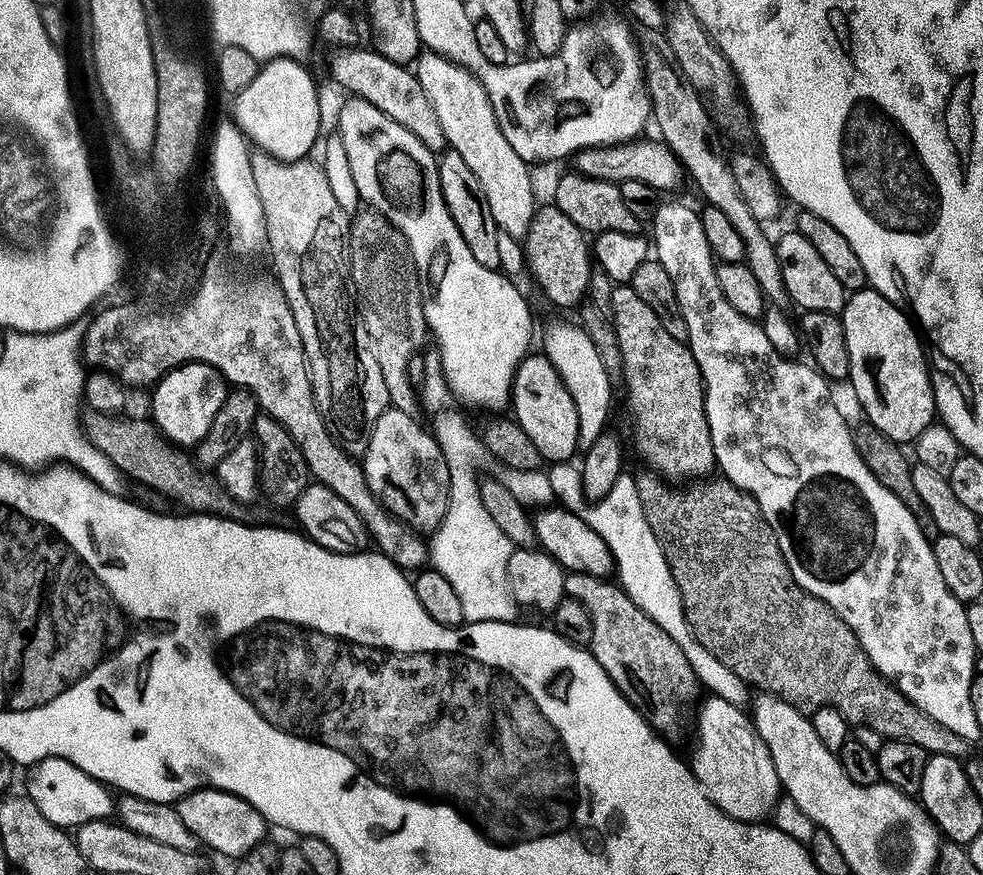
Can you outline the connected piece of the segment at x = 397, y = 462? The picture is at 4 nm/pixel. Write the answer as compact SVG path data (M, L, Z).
M387 408L374 422L370 442L362 457L365 482L374 498L408 528L419 534L432 534L446 514L450 494L450 473L438 442L427 427L402 410Z

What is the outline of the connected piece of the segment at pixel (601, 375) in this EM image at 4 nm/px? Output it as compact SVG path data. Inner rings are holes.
M554 322L547 326L544 332L543 355L558 370L563 385L574 399L575 409L578 410L579 449L589 448L600 433L607 427L607 420L612 404L614 385L606 374L601 358L598 357L597 347L590 341L584 329L575 323Z

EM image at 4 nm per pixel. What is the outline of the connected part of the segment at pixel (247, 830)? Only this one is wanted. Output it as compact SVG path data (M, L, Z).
M199 788L186 794L181 800L175 801L175 805L178 818L182 818L182 823L192 833L198 834L205 849L213 848L224 856L239 858L265 839L266 821L263 814L254 810L254 806L250 806L250 802L246 802L240 796L217 788Z

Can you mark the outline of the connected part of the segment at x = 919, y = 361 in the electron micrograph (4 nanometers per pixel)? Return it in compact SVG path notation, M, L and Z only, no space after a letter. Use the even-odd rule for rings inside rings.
M865 286L859 292L851 293L844 301L842 313L846 330L846 350L850 350L850 370L847 383L852 384L852 392L858 403L864 407L867 423L873 424L886 438L895 440L904 446L914 442L926 426L936 419L936 399L932 393L932 373L930 360L926 355L922 337L913 321L903 308L890 302L871 286Z

